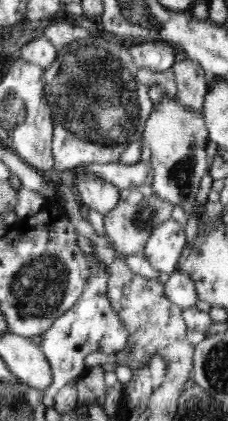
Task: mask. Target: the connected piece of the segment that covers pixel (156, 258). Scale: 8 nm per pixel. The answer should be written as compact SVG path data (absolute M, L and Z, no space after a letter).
M171 218L153 230L145 244L143 255L155 270L169 275L174 272L174 267L186 248L184 229Z

